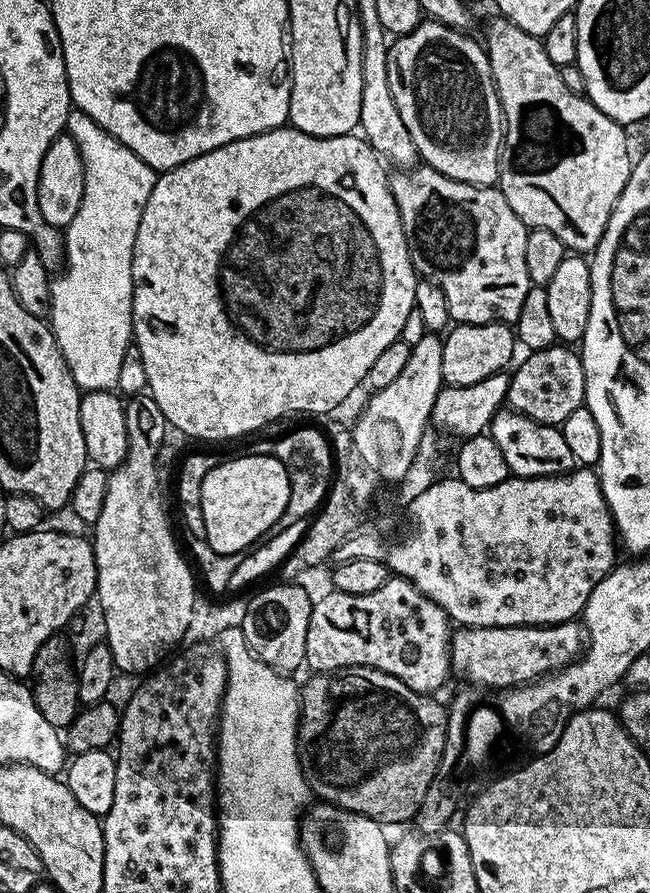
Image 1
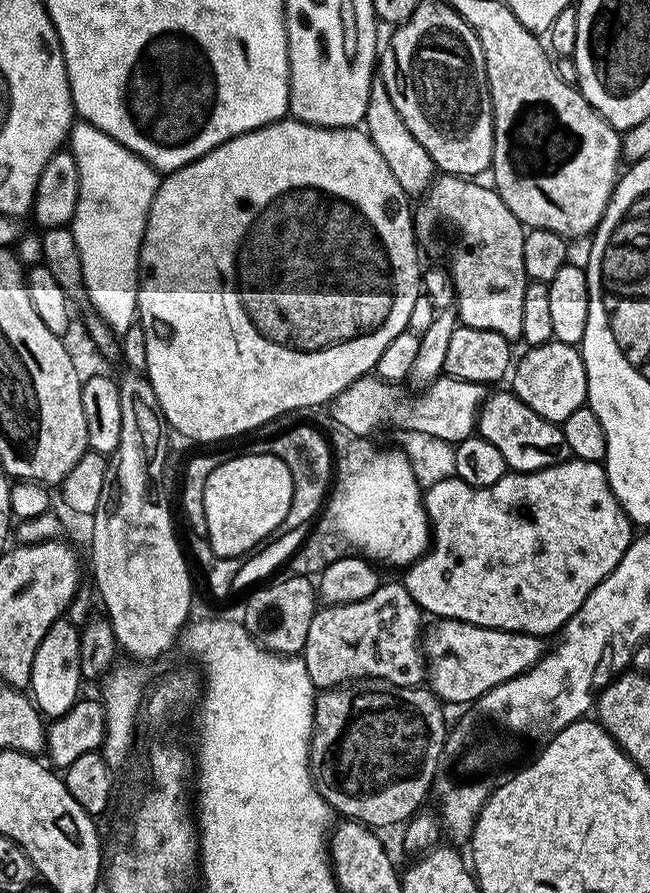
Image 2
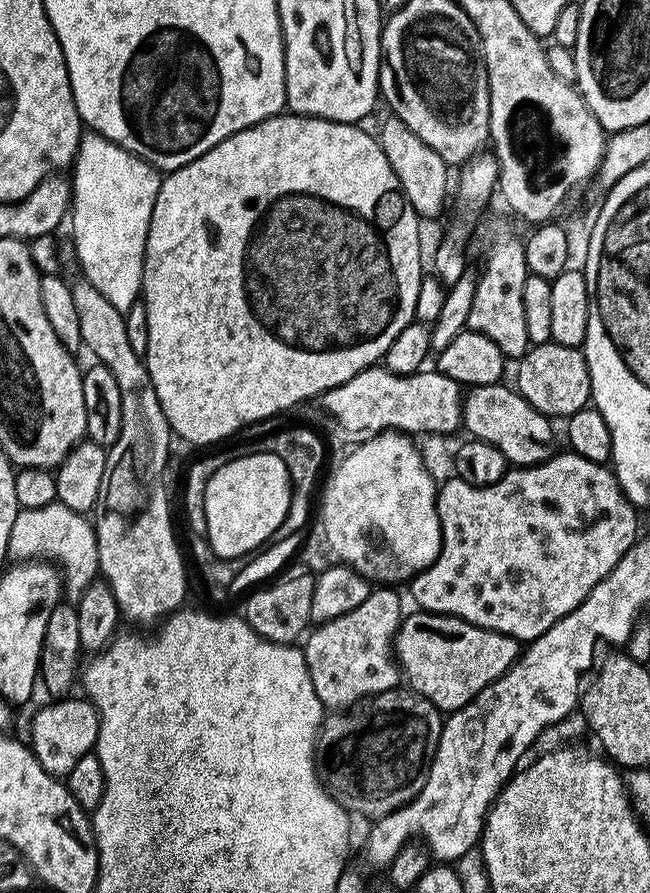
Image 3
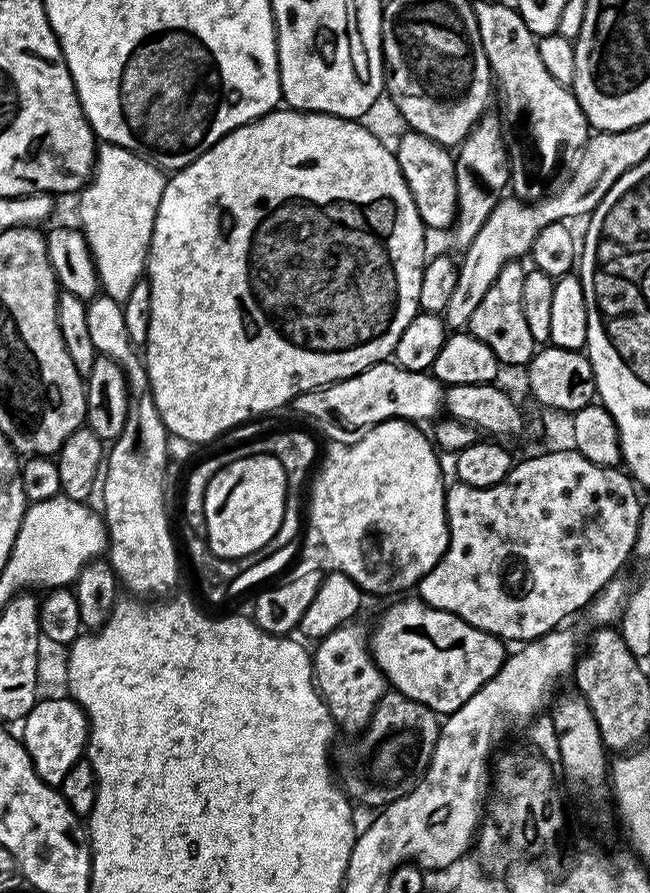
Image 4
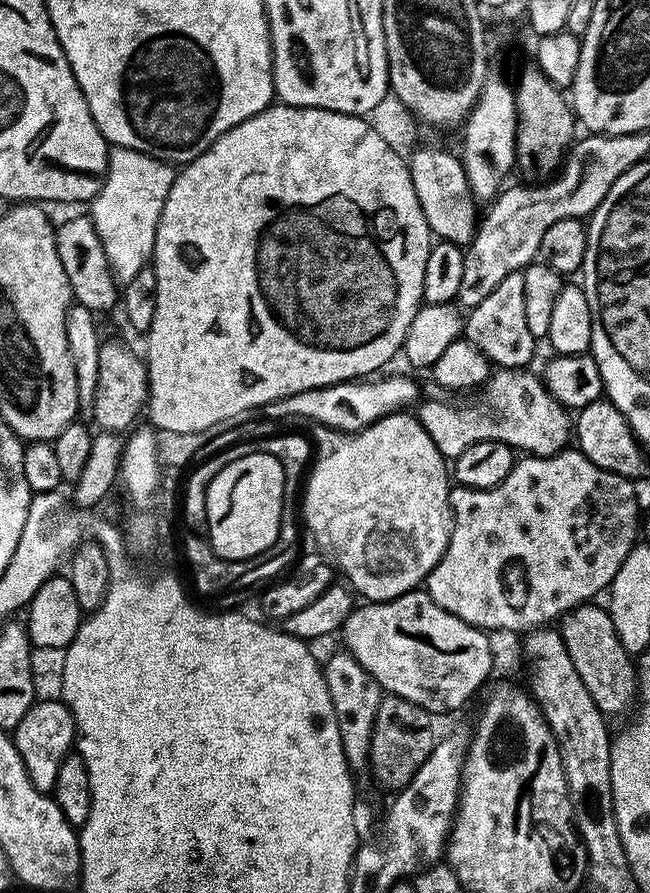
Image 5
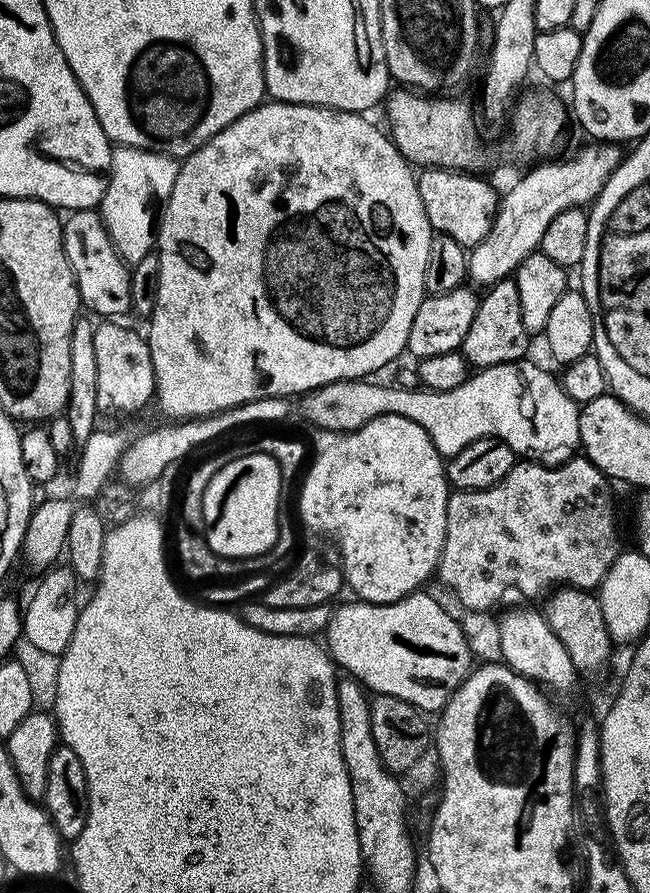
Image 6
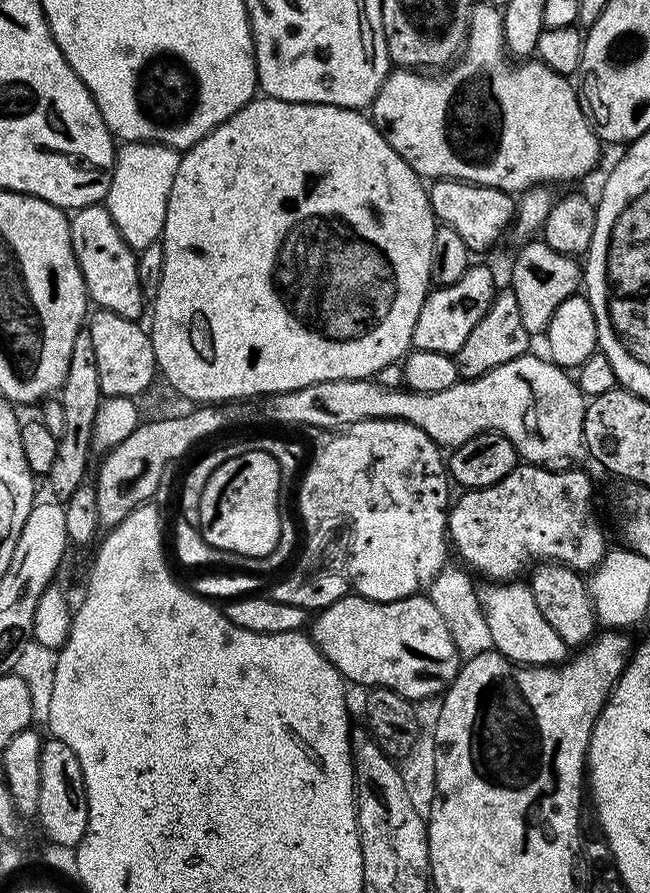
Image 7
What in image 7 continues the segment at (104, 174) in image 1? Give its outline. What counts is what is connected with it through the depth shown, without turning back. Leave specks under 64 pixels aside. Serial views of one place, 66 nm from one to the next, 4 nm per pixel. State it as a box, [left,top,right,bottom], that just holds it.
[106,142,180,250]

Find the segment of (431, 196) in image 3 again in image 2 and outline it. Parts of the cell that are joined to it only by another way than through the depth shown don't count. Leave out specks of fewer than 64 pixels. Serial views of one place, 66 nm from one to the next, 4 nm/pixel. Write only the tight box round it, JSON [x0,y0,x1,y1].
[362,79,434,194]

